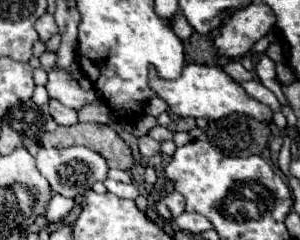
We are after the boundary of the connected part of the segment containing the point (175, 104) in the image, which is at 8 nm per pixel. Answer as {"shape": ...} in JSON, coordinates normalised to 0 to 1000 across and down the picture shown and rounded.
{"shape":[[[620,267],[593,333],[533,333],[513,300],[513,283],[500,283],[500,367],[560,425],[560,442],[580,475],[593,475],[607,492],[640,483],[640,492],[687,492],[693,508],[720,508],[720,500],[787,467],[787,475],[820,475],[820,483],[840,483],[840,492],[880,500],[880,508],[907,500],[900,442],[833,408],[820,392],[820,375],[807,367],[807,350],[787,350],[787,333],[773,333],[733,275]]]}

